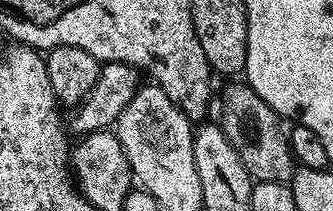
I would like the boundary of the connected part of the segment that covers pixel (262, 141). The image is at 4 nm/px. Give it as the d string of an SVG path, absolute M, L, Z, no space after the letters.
M239 79L232 81L235 82L223 89L223 114L217 117L218 124L223 126L229 143L233 143L241 163L245 163L245 171L249 171L255 181L290 182L297 162L291 154L291 146L287 143L287 133L279 126L279 114L250 85Z

